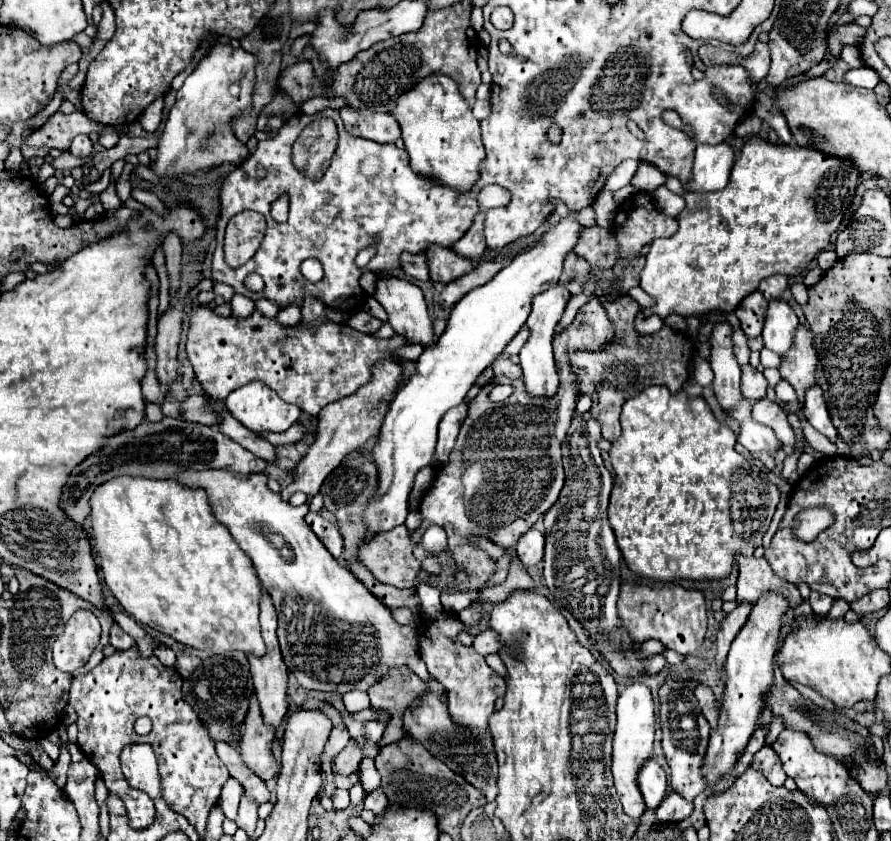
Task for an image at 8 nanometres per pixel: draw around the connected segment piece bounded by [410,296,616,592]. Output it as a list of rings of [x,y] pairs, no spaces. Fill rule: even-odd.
[[[592,296],[578,310],[574,322],[552,340],[560,378],[560,386],[554,396],[530,396],[526,392],[524,378],[520,378],[512,382],[514,394],[504,402],[490,402],[488,394],[492,390],[492,382],[482,386],[478,396],[468,402],[468,416],[462,422],[450,460],[444,470],[436,474],[432,488],[422,498],[422,524],[410,532],[410,540],[416,544],[428,526],[442,526],[448,534],[452,566],[444,566],[442,574],[436,576],[424,574],[420,568],[418,580],[430,580],[432,586],[442,592],[452,588],[458,588],[460,592],[480,590],[494,574],[494,560],[476,548],[468,536],[486,536],[498,546],[512,548],[518,538],[556,504],[564,486],[560,444],[566,436],[578,400],[578,376],[570,366],[568,354],[576,350],[602,350],[614,340],[614,332],[614,324],[608,320],[600,298]]]

